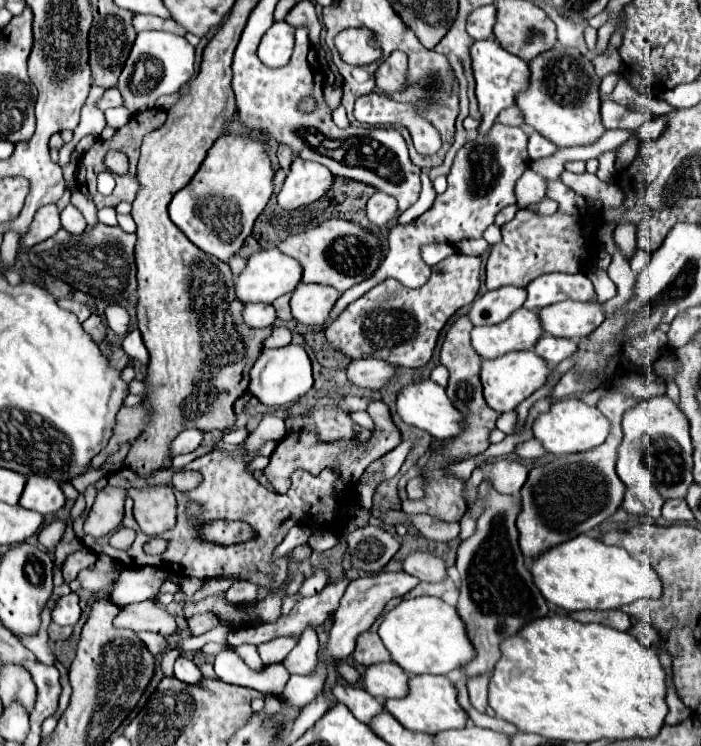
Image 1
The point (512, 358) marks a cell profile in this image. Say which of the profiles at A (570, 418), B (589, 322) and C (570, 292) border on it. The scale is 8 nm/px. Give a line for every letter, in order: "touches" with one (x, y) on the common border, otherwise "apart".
A: apart
B: apart
C: apart

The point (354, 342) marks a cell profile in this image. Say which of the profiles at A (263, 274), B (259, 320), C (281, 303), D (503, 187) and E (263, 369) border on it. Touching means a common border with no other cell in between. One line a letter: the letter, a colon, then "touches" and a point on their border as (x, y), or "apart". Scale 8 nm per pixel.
A: apart
B: apart
C: apart
D: touches (406, 285)
E: apart

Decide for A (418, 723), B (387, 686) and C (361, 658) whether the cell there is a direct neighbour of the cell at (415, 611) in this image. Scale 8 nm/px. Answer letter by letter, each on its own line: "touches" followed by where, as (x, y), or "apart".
A: touches (422, 673)
B: touches (400, 667)
C: touches (381, 638)

